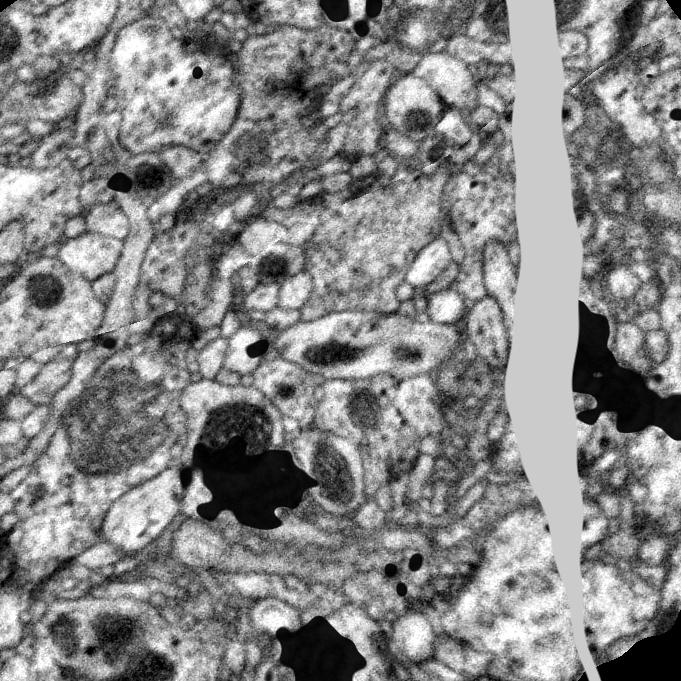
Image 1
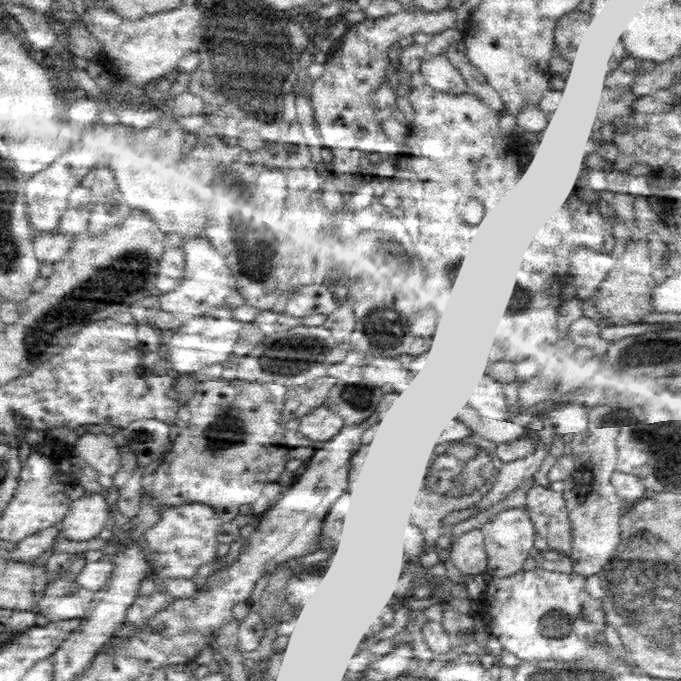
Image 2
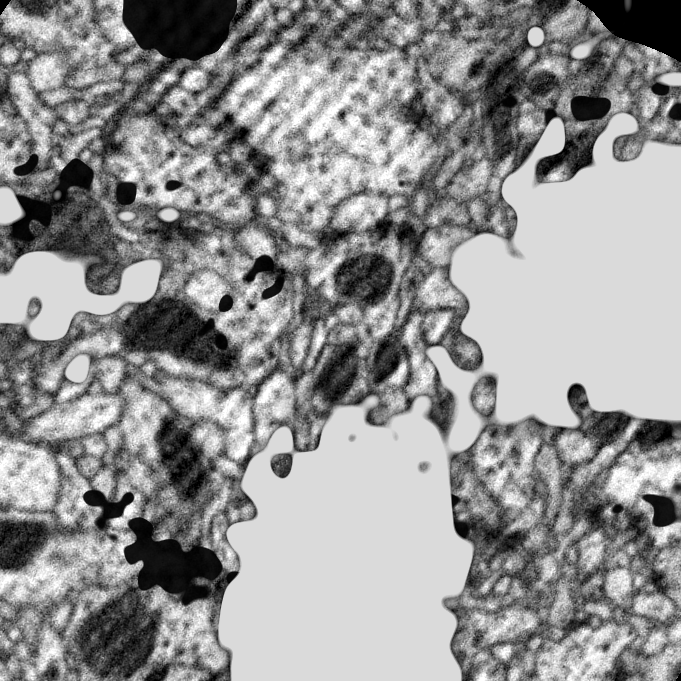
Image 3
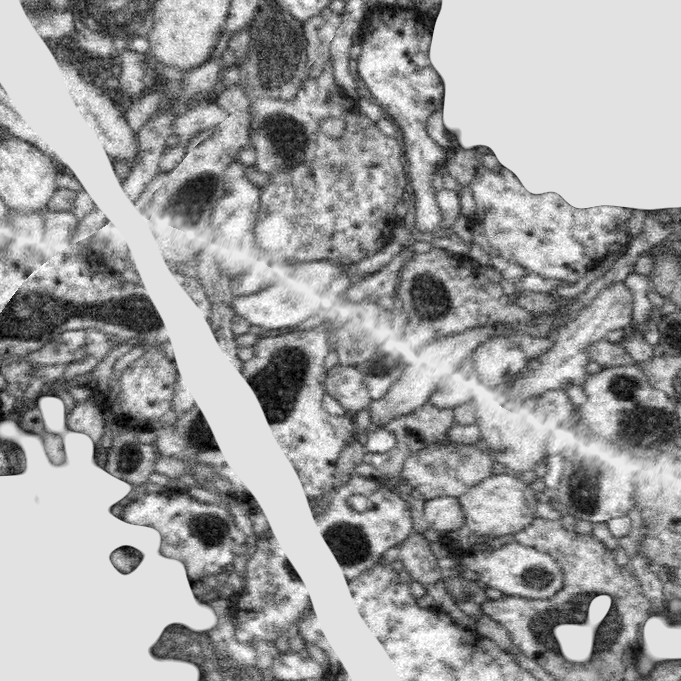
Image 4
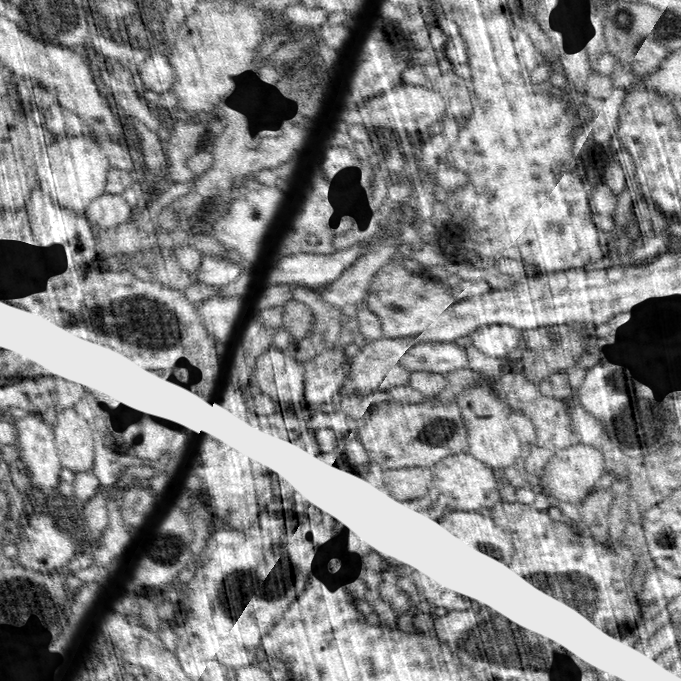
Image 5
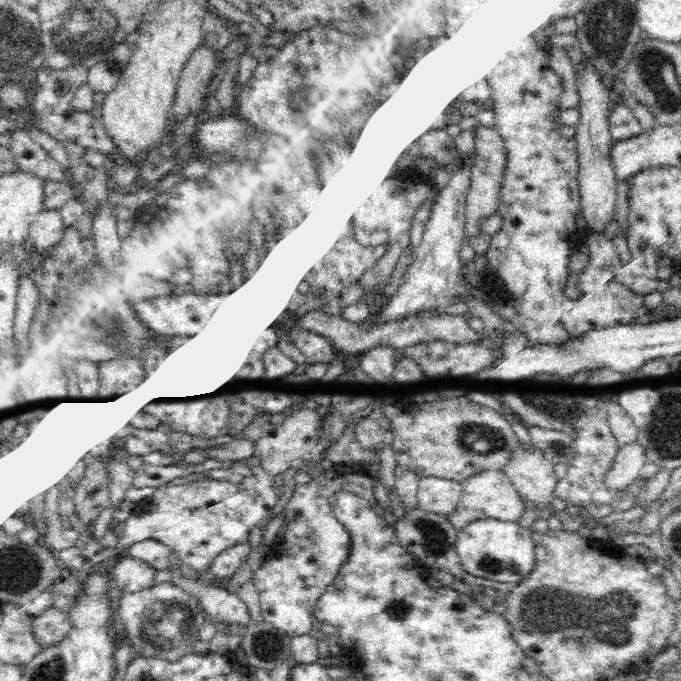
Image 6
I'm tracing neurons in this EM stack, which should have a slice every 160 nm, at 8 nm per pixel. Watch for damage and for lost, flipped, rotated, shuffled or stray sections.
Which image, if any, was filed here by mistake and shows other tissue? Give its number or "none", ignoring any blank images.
none

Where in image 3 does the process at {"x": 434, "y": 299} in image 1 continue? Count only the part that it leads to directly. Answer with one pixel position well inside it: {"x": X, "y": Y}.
{"x": 232, "y": 409}

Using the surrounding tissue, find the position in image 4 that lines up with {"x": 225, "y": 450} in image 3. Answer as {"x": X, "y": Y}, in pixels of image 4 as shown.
{"x": 230, "y": 280}

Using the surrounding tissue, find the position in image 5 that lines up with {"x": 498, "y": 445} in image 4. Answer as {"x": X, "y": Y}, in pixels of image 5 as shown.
{"x": 465, "y": 421}

